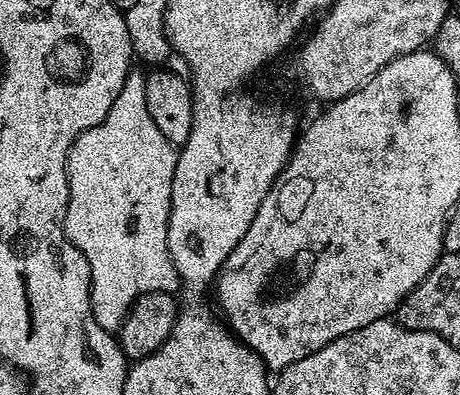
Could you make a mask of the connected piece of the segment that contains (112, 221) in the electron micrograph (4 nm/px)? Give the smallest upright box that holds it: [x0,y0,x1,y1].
[63,69,178,332]

